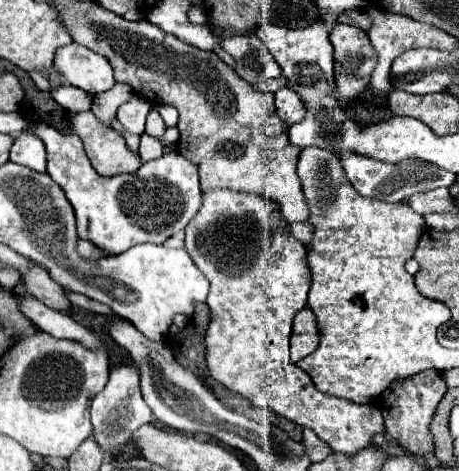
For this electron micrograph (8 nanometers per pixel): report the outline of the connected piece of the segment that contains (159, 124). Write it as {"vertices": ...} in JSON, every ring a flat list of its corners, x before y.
{"vertices":[[153,108,153,110,149,112,149,116,147,116,145,132,147,132,149,136,155,136,155,138,161,138,163,132,165,132,165,124,163,124,163,120,161,120,161,114,159,114,155,108]]}

